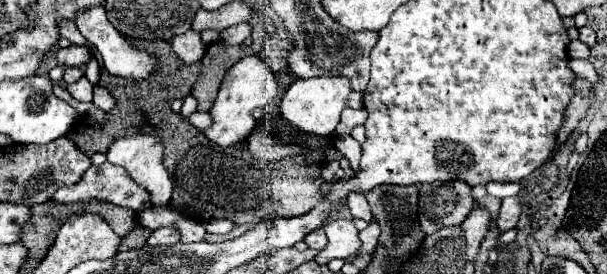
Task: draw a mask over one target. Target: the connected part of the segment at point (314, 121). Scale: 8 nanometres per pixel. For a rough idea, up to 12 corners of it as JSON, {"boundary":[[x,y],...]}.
{"boundary":[[345,78],[295,80],[281,116],[327,136],[347,106]]}

